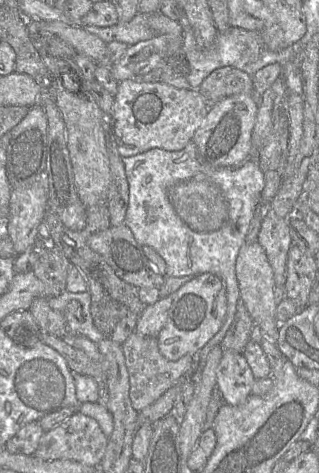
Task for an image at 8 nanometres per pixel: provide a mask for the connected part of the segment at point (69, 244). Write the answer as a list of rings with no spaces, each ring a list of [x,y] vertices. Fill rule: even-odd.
[[[47,201],[44,220],[47,223],[55,246],[62,250],[71,264],[77,266],[85,276],[89,288],[88,292],[91,295],[90,313],[94,325],[104,336],[110,337],[121,319],[129,314],[141,314],[145,306],[139,299],[139,288],[122,280],[105,259],[88,245],[88,240],[94,233],[106,230],[111,226],[107,203],[86,208],[86,216],[87,220],[84,229],[80,231],[70,230],[62,223],[56,213],[48,209]]]

